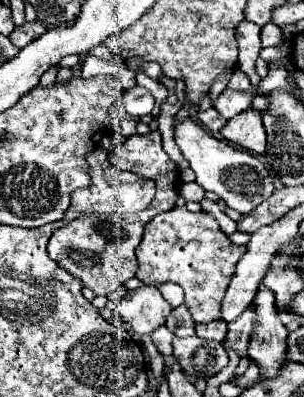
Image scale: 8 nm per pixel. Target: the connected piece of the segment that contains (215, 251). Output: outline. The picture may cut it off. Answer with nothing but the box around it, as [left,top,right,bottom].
[136,206,246,324]

